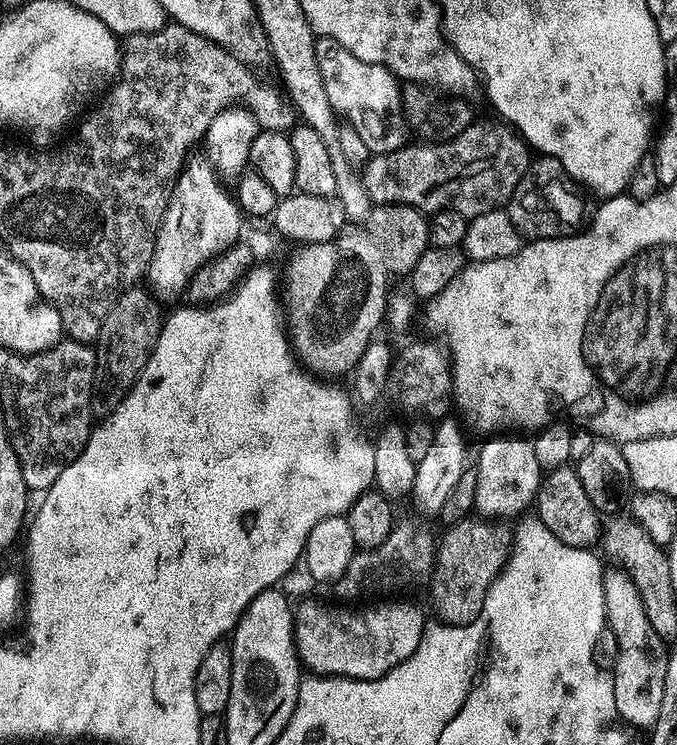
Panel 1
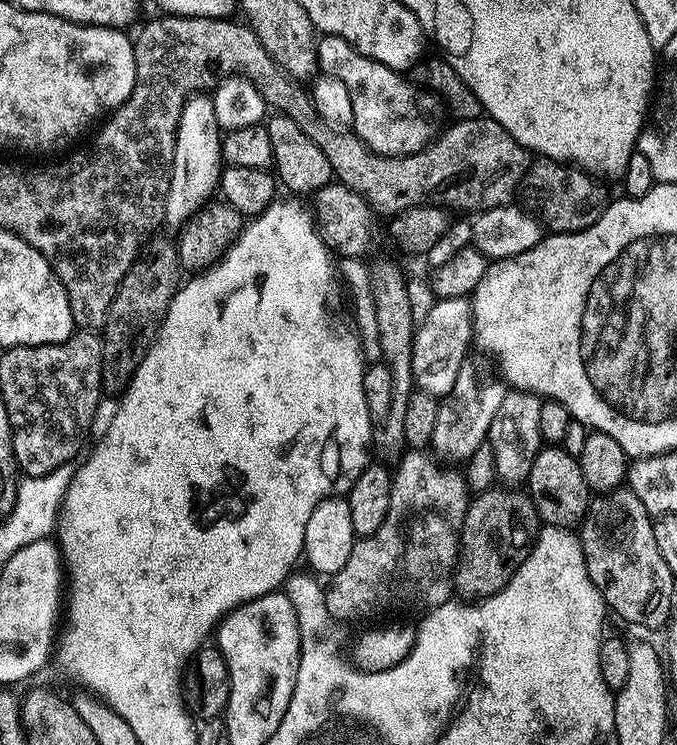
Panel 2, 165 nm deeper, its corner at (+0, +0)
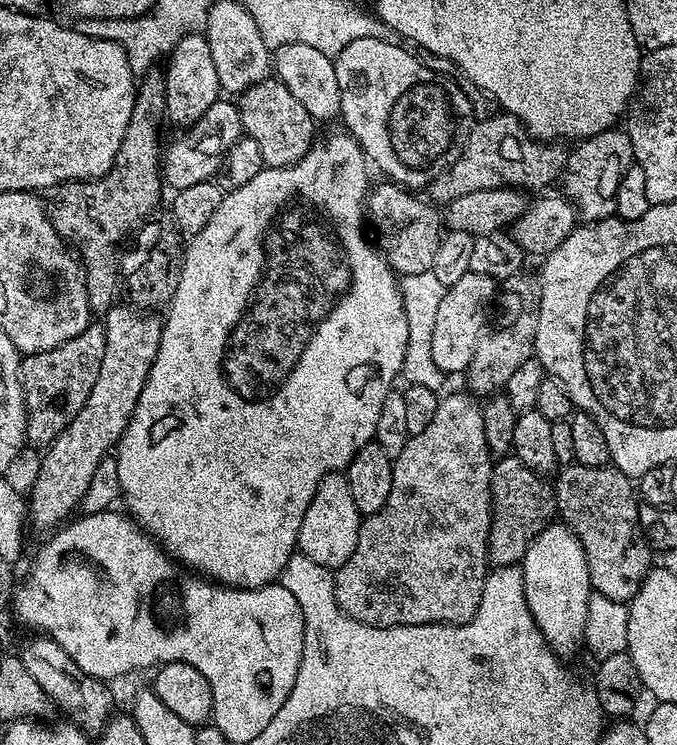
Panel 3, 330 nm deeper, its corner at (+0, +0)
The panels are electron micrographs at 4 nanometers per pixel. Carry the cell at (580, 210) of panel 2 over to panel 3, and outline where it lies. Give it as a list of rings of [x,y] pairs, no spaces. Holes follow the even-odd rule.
[[[613,126],[596,136],[589,136],[573,147],[576,149],[568,152],[562,177],[562,194],[576,207],[576,215],[581,221],[595,222],[616,216],[618,182],[622,182],[622,174],[626,174],[636,158],[627,131],[620,129],[619,132],[618,129]]]

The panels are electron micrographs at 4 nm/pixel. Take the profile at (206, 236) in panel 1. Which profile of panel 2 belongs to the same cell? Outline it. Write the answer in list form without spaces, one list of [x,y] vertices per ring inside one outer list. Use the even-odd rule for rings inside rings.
[[[204,94],[189,96],[178,118],[170,194],[166,194],[166,210],[164,211],[164,224],[168,226],[170,224],[183,226],[189,217],[213,199],[214,193],[220,187],[222,129],[218,118],[214,118],[214,102],[211,95],[200,95]]]

